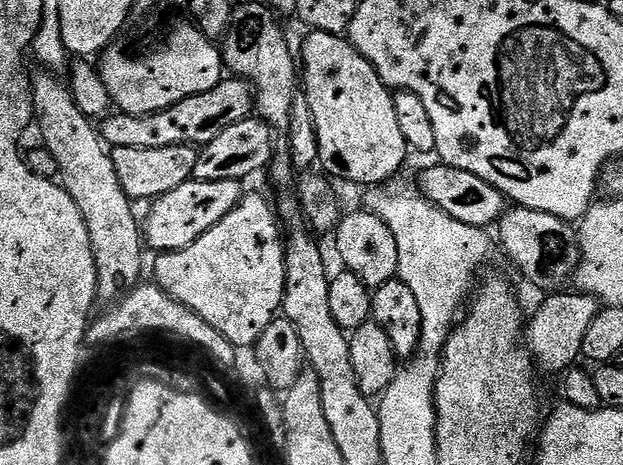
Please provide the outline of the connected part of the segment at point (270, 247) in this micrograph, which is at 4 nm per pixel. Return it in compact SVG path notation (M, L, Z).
M245 195L240 204L222 222L215 224L206 234L196 239L195 244L186 246L177 252L162 252L155 257L155 283L170 298L182 302L198 318L206 318L218 334L222 334L229 342L240 350L248 350L257 344L272 321L277 319L284 303L284 287L286 286L286 262L284 261L284 237L282 225L277 212L264 196Z

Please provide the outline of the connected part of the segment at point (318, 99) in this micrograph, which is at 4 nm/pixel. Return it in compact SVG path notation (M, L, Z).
M313 30L307 34L304 60L302 56L302 94L310 102L310 114L314 114L320 151L319 167L324 167L323 171L329 177L337 176L352 184L386 183L403 166L404 159L410 156L408 143L406 138L402 138L402 130L398 126L398 114L394 114L393 93L351 40L343 35Z

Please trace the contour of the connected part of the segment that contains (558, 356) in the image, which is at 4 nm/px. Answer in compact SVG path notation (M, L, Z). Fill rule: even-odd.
M568 290L545 295L544 305L533 316L531 313L526 324L526 346L537 365L564 370L581 359L582 338L586 338L586 330L596 316L598 304L590 296L575 295L571 296Z

